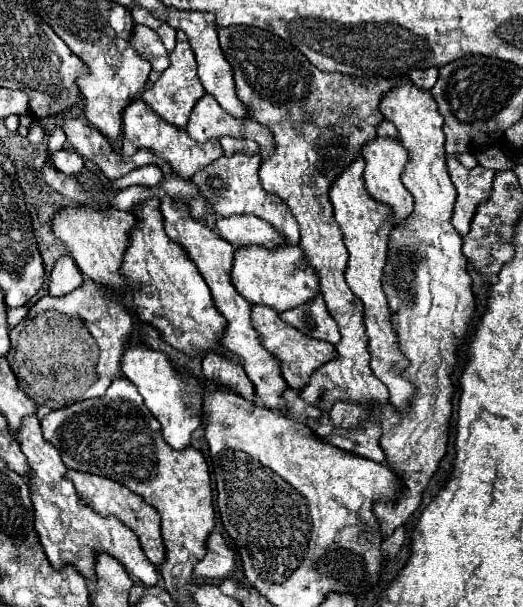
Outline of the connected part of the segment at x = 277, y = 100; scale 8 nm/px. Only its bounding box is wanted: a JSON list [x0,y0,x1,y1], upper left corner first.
[217,26,393,462]

